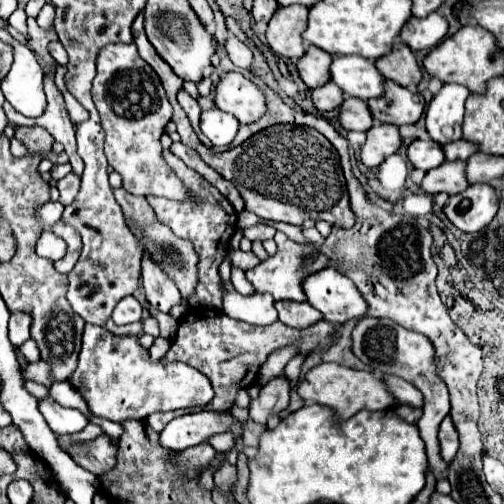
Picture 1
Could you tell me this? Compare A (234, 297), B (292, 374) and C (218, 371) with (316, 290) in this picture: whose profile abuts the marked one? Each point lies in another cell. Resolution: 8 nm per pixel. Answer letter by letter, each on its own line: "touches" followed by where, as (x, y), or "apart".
A: apart
B: apart
C: touches (330, 322)

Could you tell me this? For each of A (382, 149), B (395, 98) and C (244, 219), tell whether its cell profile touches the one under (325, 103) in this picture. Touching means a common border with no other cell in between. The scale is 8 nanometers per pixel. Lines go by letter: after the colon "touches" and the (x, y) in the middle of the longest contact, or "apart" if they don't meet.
A: apart
B: apart
C: apart

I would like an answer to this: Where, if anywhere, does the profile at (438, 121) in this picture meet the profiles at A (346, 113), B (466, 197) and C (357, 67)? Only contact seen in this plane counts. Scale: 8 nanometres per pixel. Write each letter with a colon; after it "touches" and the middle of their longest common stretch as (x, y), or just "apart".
A: apart
B: apart
C: apart

